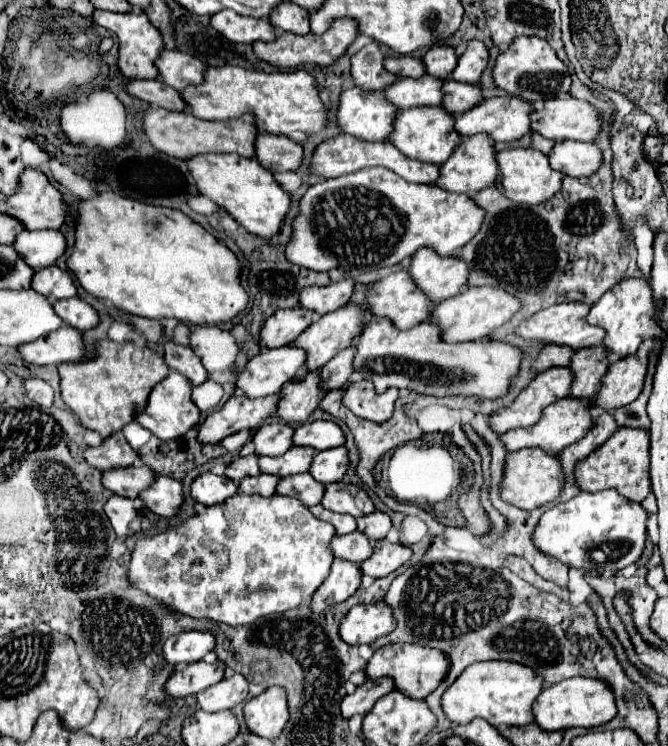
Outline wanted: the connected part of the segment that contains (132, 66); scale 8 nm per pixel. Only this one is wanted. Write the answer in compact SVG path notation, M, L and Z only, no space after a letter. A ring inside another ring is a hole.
M95 10L91 16L91 22L97 26L103 26L117 36L119 44L119 70L127 72L123 74L129 80L137 78L157 78L157 68L153 66L153 58L157 52L161 52L163 42L161 34L157 34L157 28L145 18L143 12L127 12L127 14L117 14L117 12L105 12L105 10ZM133 72L145 72L145 74L133 74Z

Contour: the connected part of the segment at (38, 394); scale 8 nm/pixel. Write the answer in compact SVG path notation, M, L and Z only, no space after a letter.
M29 378L29 380L25 380L25 390L27 390L27 396L31 400L35 400L37 404L41 404L41 406L53 404L53 388L47 382L37 380L37 378Z

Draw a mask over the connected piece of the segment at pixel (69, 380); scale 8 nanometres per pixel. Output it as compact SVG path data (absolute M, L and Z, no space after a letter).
M99 340L95 344L93 358L81 362L67 362L59 366L61 376L61 398L79 416L81 424L89 430L99 432L103 438L107 434L119 432L135 416L135 406L145 404L153 386L167 376L169 368L163 356L147 346L137 346L135 342L113 342Z

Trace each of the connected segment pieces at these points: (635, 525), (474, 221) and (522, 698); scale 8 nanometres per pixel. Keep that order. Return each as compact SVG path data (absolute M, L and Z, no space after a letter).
M615 490L579 492L575 498L555 504L539 518L531 534L531 542L541 554L555 558L569 568L581 568L585 572L591 572L591 570L593 572L617 572L641 558L643 548L645 548L645 538L647 538L645 522L647 522L645 508L637 502L629 502L627 498L621 498L621 494L617 494Z
M365 168L347 176L321 180L301 196L299 214L291 224L291 238L285 246L289 262L315 272L329 272L331 268L343 268L349 274L357 270L371 270L383 266L395 266L405 258L411 258L419 248L429 246L439 256L453 256L477 234L483 222L483 210L467 196L445 192L437 186L405 182L391 170Z
M493 660L493 662L477 662L443 692L443 712L455 724L467 724L473 718L483 718L491 726L527 726L533 722L531 704L535 702L537 694L541 692L543 678L533 674L527 666L507 660Z

